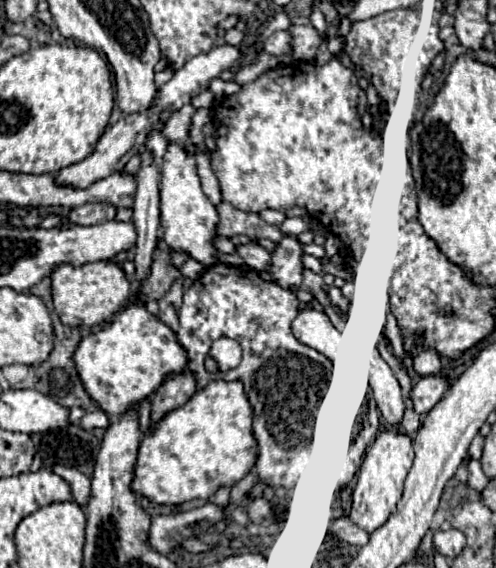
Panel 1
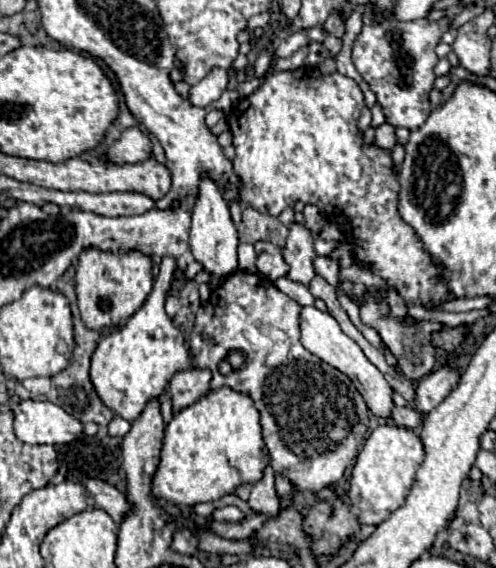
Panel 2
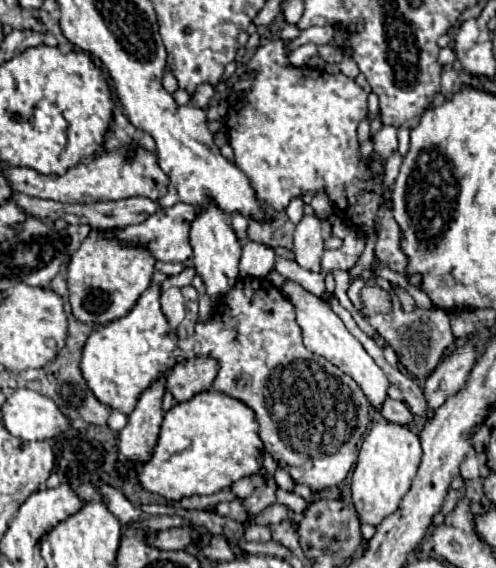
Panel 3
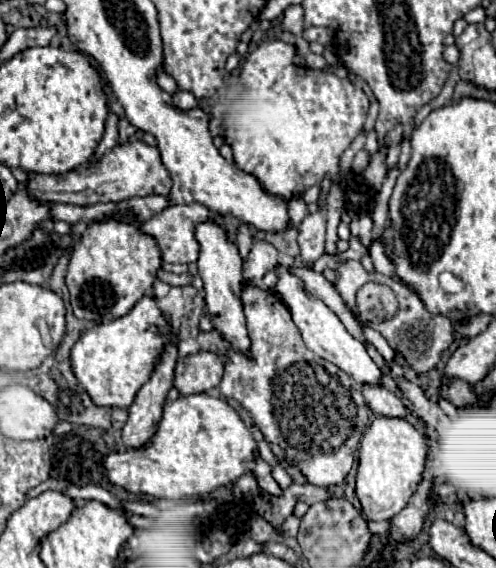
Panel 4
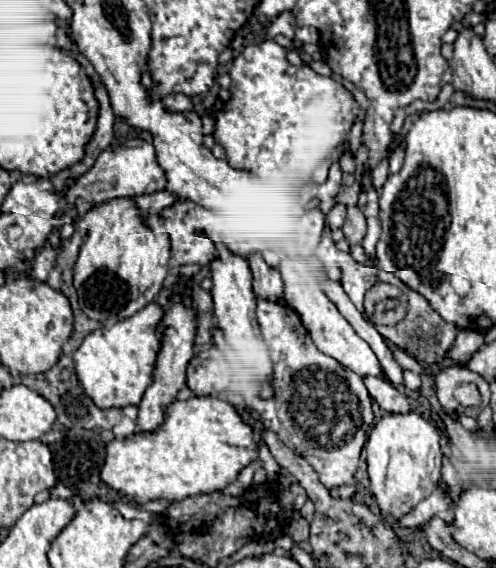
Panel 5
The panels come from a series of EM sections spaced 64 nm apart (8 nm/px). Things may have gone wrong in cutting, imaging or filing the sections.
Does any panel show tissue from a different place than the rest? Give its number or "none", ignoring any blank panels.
none

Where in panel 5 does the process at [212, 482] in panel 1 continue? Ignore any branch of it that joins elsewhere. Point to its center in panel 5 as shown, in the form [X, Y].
[204, 445]

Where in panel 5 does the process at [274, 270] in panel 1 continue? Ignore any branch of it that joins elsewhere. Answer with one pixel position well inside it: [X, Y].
[308, 229]

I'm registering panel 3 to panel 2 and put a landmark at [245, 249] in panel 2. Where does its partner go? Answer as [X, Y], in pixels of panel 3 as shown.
[247, 248]

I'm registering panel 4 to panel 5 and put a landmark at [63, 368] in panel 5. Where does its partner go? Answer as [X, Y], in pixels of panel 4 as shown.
[55, 367]

